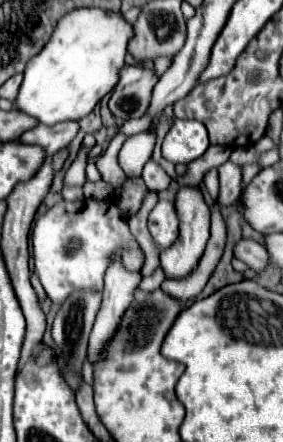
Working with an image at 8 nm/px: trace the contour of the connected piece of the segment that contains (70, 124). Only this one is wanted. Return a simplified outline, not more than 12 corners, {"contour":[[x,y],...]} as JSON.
{"contour":[[74,120],[38,124],[20,142],[42,146],[48,154],[74,140],[80,126]]}

